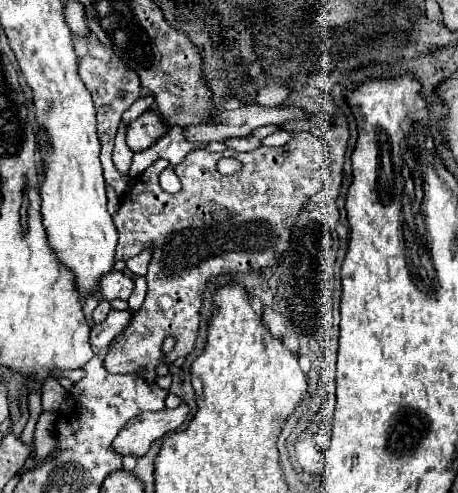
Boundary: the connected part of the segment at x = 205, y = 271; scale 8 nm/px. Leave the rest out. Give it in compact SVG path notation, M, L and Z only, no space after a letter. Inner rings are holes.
M295 132L293 138L281 148L261 146L251 152L237 152L233 148L227 148L221 154L191 150L185 160L173 168L177 178L181 180L181 190L177 194L169 194L159 186L159 174L161 170L165 170L165 166L167 160L155 160L139 178L135 178L135 182L129 186L129 192L121 196L119 210L113 214L113 222L119 232L115 258L127 260L149 248L153 252L153 258L145 274L147 296L141 308L133 314L129 326L121 334L117 334L117 338L109 346L103 364L105 370L113 374L137 372L145 378L147 384L155 382L155 368L159 364L173 364L179 356L187 356L193 352L197 330L201 324L201 300L209 280L237 272L261 272L267 266L281 264L301 208L323 188L323 178L329 174L327 150L323 142L309 132ZM223 156L241 160L243 170L235 176L221 176L215 166L217 160ZM167 334L173 334L177 338L177 346L171 354L165 356L161 352L161 344Z

